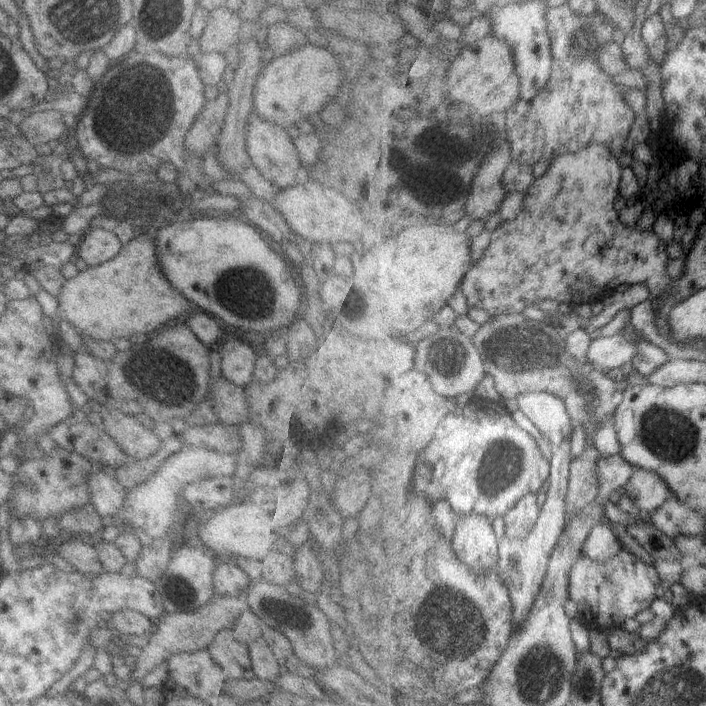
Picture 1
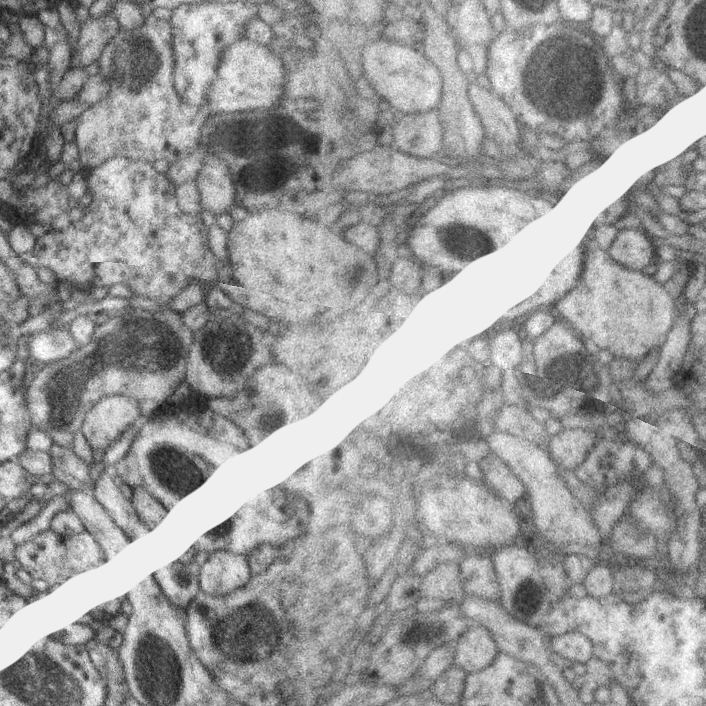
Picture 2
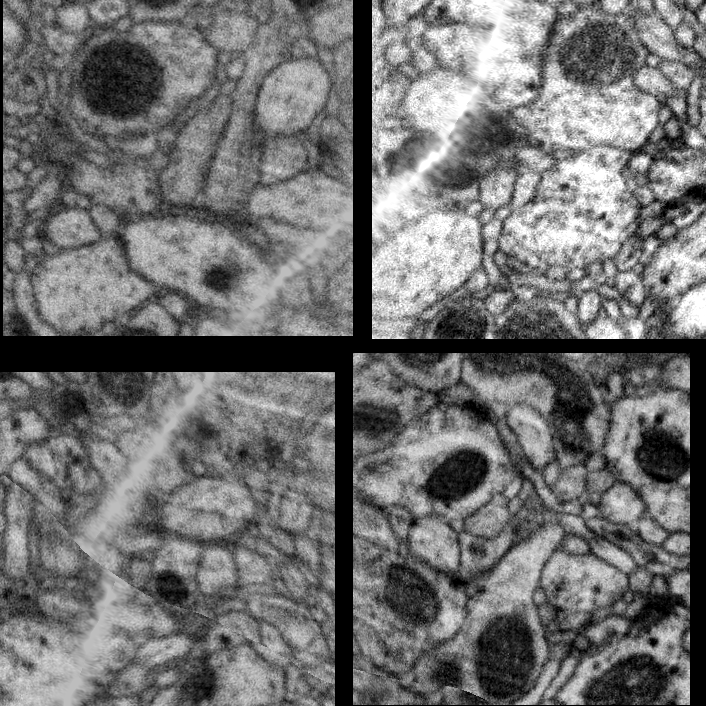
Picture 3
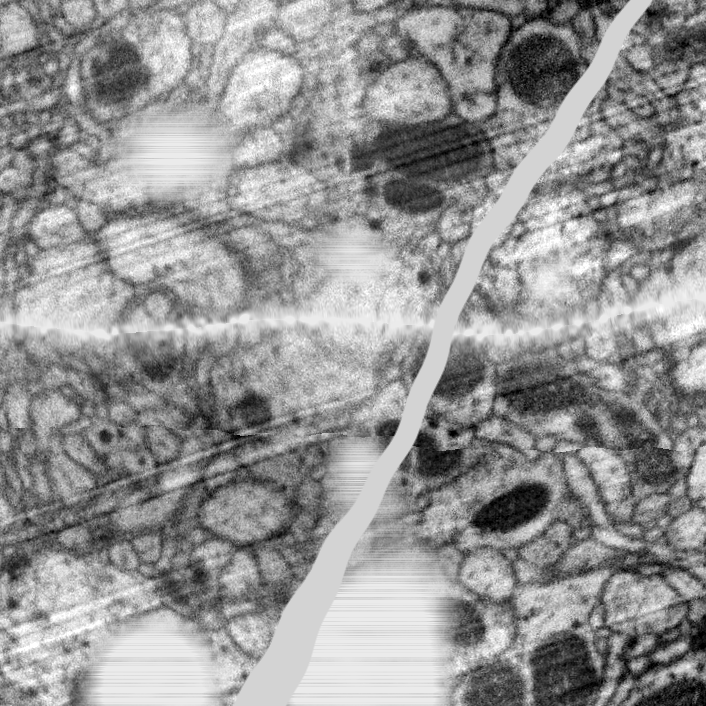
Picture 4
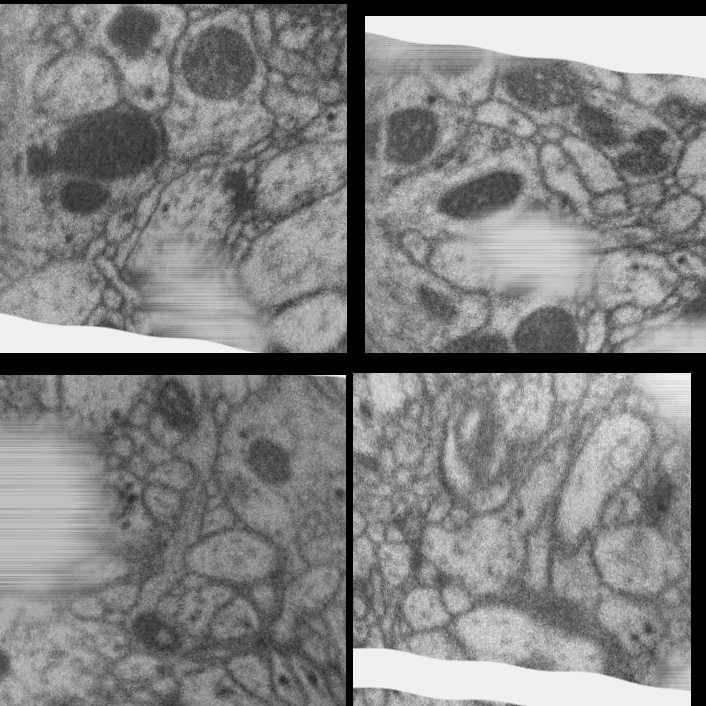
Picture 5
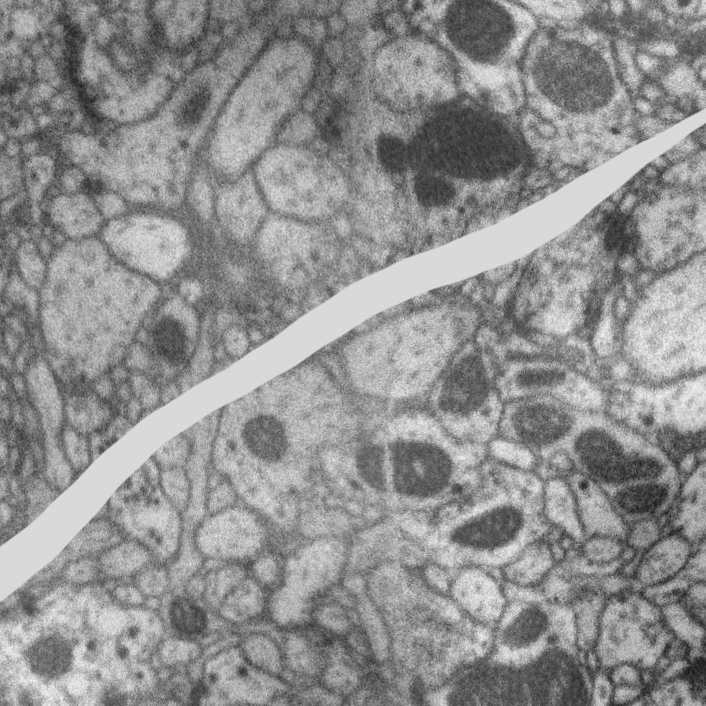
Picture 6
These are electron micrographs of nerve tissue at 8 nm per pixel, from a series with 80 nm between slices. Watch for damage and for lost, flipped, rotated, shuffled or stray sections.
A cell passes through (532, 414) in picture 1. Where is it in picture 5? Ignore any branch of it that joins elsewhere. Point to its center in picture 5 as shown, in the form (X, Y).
(603, 178)

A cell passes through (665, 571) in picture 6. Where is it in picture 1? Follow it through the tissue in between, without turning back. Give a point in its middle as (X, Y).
(646, 489)

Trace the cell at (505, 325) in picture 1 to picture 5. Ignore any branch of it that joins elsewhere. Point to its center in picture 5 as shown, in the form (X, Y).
(647, 147)

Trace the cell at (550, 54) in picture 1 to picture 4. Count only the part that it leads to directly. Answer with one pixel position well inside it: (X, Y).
(465, 43)

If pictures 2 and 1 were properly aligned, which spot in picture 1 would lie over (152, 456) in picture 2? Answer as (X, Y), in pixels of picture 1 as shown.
(516, 456)

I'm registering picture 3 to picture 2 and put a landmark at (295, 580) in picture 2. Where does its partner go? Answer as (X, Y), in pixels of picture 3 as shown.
(370, 534)

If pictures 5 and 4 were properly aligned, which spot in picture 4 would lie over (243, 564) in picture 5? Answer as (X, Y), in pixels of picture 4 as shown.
(249, 522)

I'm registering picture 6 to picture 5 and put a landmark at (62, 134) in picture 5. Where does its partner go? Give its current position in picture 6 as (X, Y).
(408, 120)

